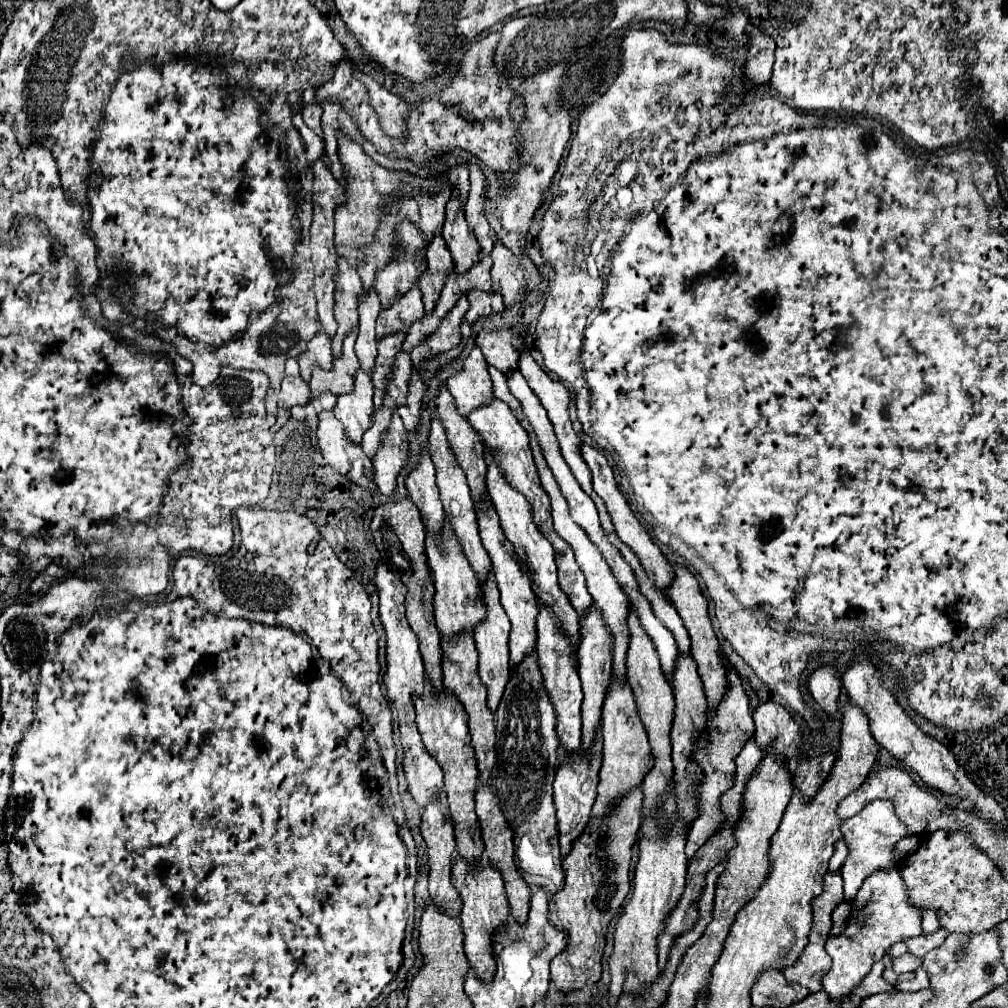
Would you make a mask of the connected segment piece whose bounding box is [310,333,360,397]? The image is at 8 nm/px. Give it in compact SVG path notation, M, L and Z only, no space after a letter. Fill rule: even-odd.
M350 333L344 339L342 357L334 359L334 369L332 371L322 371L320 367L314 367L312 381L310 381L312 397L318 397L324 391L328 391L332 395L342 395L342 393L352 391L352 387L354 387L354 375L360 369L360 363L358 363L356 353L354 353L356 337L352 337L352 335L356 335L356 333Z

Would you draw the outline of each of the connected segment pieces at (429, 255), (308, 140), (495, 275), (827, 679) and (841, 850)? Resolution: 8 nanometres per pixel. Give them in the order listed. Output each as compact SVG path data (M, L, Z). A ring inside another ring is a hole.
M434 235L432 243L426 245L426 273L420 277L422 303L426 313L430 315L436 309L440 293L444 289L446 277L454 271L454 263L450 251L442 239L442 235Z
M294 113L294 127L300 131L300 135L302 135L304 143L306 143L306 157L308 157L308 161L320 159L320 155L322 155L322 151L324 151L324 145L322 145L322 141L320 141L320 137L314 135L314 133L306 127L306 123L302 121L302 115L300 115L300 113Z
M502 243L494 245L492 261L492 283L506 307L520 303L542 281L538 267L526 255L514 255Z
M820 667L808 679L808 687L816 703L832 717L838 711L838 695L840 695L840 681L836 671L830 667Z
M843 839L839 840L835 844L834 853L829 861L829 871L840 871L848 856L848 853L849 850L845 841Z

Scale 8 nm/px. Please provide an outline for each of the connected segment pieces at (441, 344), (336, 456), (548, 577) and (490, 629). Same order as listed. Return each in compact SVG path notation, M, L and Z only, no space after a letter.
M466 295L460 297L458 305L448 313L448 317L442 321L440 329L436 335L432 335L430 339L426 339L420 347L414 349L412 353L412 363L418 371L422 371L422 363L430 357L436 357L440 353L446 353L450 349L456 349L460 347L462 343L462 333L460 333L460 325L462 325L462 319L468 311L468 299Z
M334 411L320 413L320 427L318 427L318 445L324 455L324 461L340 475L350 479L352 483L376 491L376 483L372 483L372 463L364 455L360 445L352 445L346 435L342 423L334 419Z
M484 451L484 459L488 463L488 475L486 475L486 483L488 483L488 493L490 499L496 507L496 513L500 517L500 525L502 531L506 535L506 539L512 543L514 551L520 553L520 559L524 559L524 563L528 563L528 571L532 571L532 591L536 595L538 603L548 603L548 607L552 607L552 611L556 611L556 615L560 615L560 623L564 623L564 631L568 631L568 637L572 639L572 661L574 661L574 669L576 669L576 643L580 643L580 623L578 623L578 613L574 611L574 607L570 605L568 597L564 595L564 591L558 585L558 575L556 575L556 563L554 563L554 549L550 545L550 541L538 531L536 523L532 521L532 513L530 513L530 503L526 501L524 495L520 495L516 489L512 489L506 479L500 475L490 451Z
M490 573L486 583L480 587L482 589L482 601L486 603L488 615L486 621L480 623L474 631L474 639L476 639L476 647L478 647L478 655L480 655L480 679L488 689L488 707L492 713L496 713L496 707L500 703L500 695L504 695L504 687L508 683L508 633L510 633L510 621L498 601L498 589L496 589L496 581L494 575Z

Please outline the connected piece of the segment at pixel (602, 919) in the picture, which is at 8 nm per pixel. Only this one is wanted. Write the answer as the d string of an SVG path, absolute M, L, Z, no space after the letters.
M636 787L636 791L630 791L624 799L618 801L614 813L610 817L604 817L598 825L598 821L590 821L586 831L580 839L576 839L570 855L564 859L564 889L556 893L556 897L550 901L550 913L548 919L554 927L560 927L560 931L566 933L568 945L564 951L560 951L552 963L550 963L550 977L558 993L568 991L580 991L584 987L592 987L602 977L602 953L606 945L606 931L610 921L620 911L630 887L628 887L628 867L630 867L630 849L638 841L638 829L642 825L642 789Z

